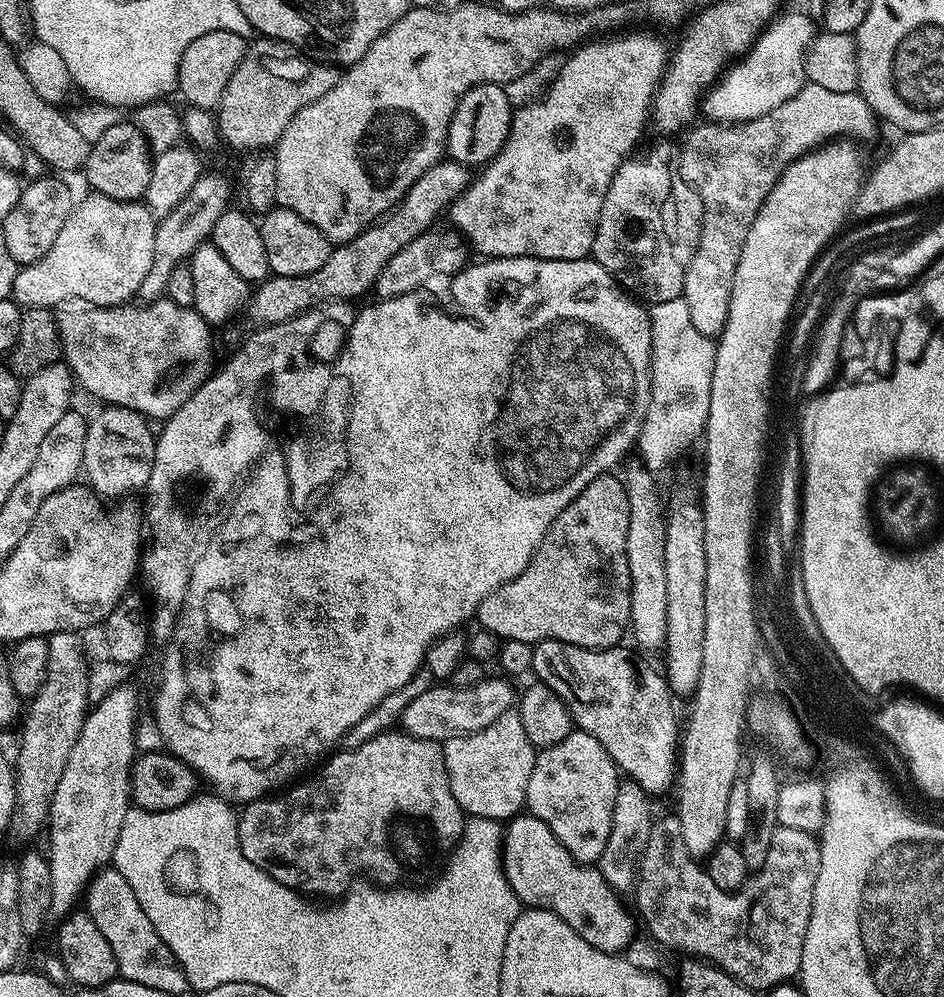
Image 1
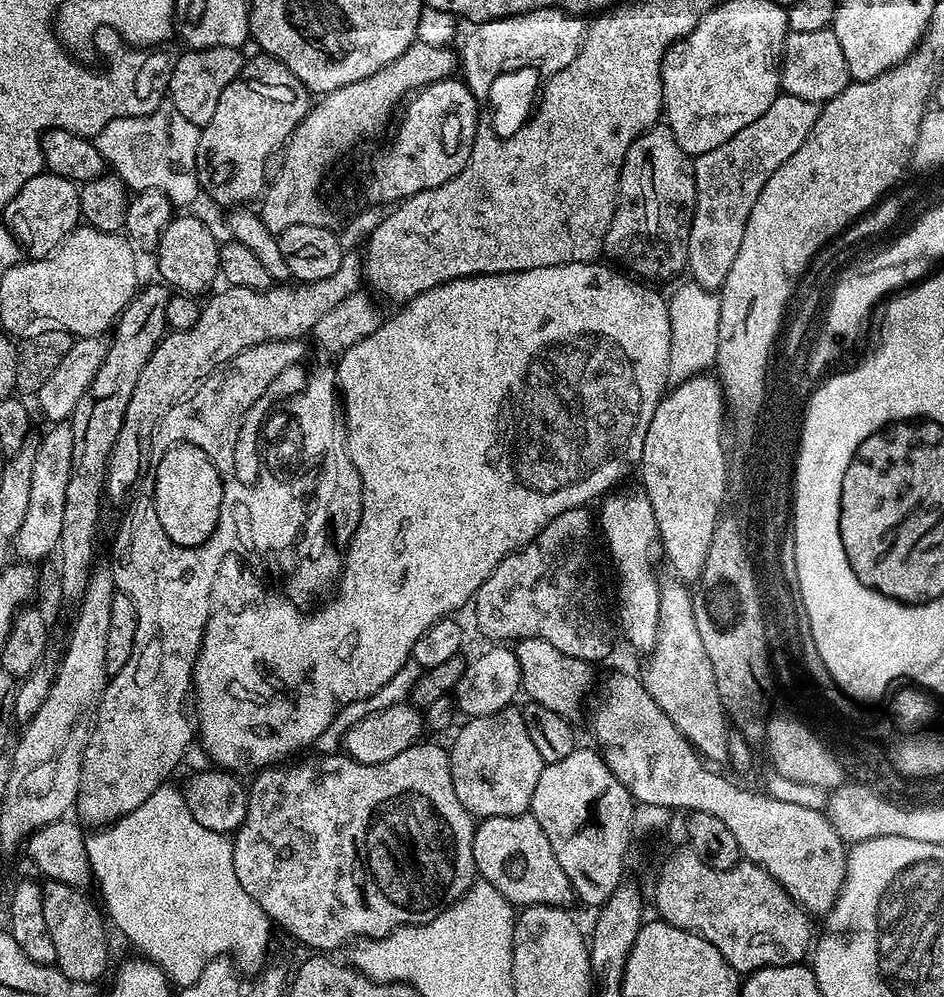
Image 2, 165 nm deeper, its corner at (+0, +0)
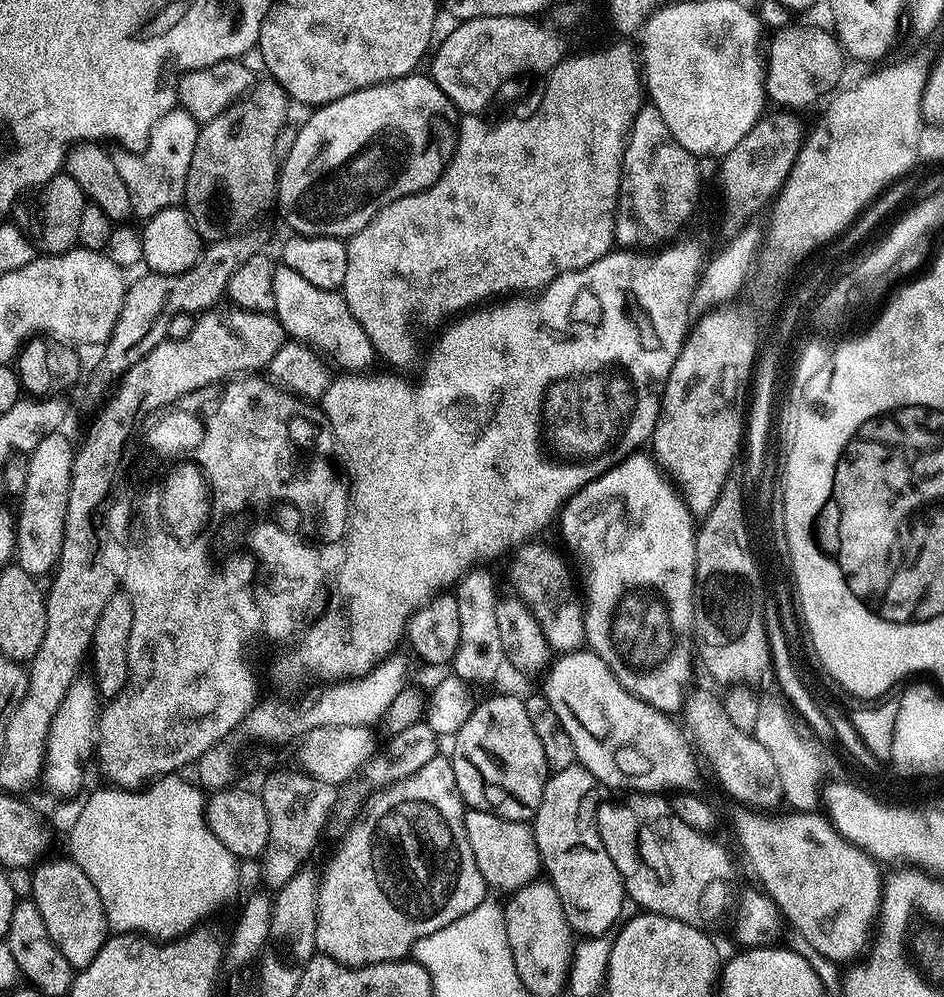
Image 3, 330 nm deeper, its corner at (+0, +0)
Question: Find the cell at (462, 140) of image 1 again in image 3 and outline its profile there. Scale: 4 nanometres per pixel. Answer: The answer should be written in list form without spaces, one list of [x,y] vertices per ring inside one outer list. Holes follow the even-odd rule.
[[[413,74],[403,76],[397,80],[389,80],[386,84],[375,84],[369,88],[363,88],[357,92],[346,94],[337,100],[331,100],[328,104],[321,104],[315,109],[316,112],[308,121],[301,123],[297,130],[297,138],[294,146],[290,149],[290,154],[282,160],[278,168],[278,179],[276,182],[275,203],[280,204],[280,216],[292,227],[291,231],[298,236],[335,236],[337,238],[347,238],[352,236],[362,226],[366,226],[376,217],[378,210],[390,206],[398,198],[406,198],[415,192],[424,192],[437,178],[444,173],[444,167],[448,165],[448,160],[452,157],[452,151],[456,148],[456,134],[458,131],[458,110],[438,90],[438,86],[432,81],[431,75]]]

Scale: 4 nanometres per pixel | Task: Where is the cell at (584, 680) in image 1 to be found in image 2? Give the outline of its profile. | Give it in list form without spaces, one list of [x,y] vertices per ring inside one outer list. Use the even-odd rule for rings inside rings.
[[[526,638],[517,640],[514,651],[521,666],[522,692],[534,704],[541,704],[558,714],[569,718],[576,718],[580,712],[580,695],[584,688],[592,684],[593,665],[587,660],[570,658],[562,654],[562,650],[554,650],[550,642],[542,638]]]

